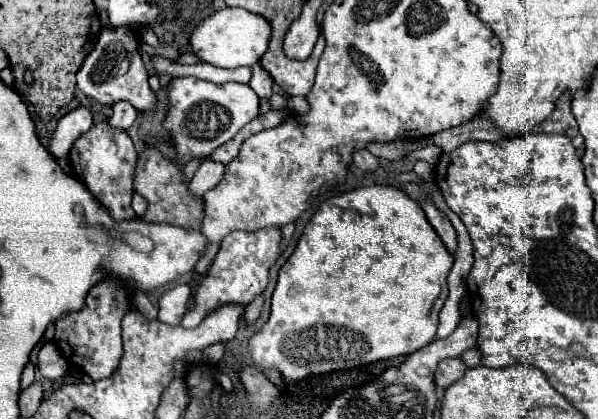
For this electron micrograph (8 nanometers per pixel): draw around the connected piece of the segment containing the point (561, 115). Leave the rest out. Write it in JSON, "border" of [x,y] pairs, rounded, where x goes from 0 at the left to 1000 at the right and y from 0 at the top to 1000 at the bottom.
{"border":[[[950,222],[940,227],[940,236],[933,236],[923,279],[913,284],[903,298],[903,313],[940,317],[940,322],[953,327],[957,337],[963,337],[963,327],[967,327],[967,298],[963,298],[963,284],[957,274],[957,260],[953,260],[953,227]]]}

